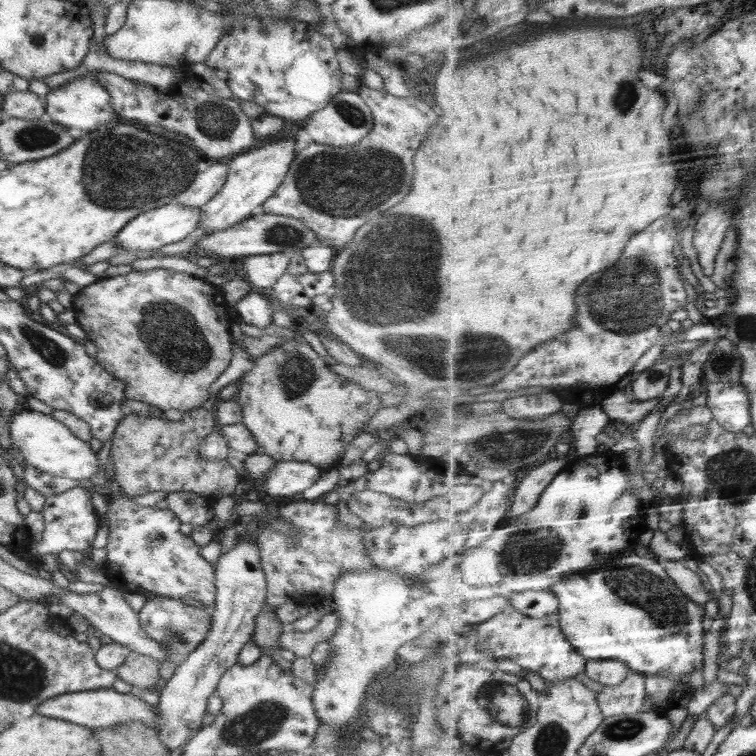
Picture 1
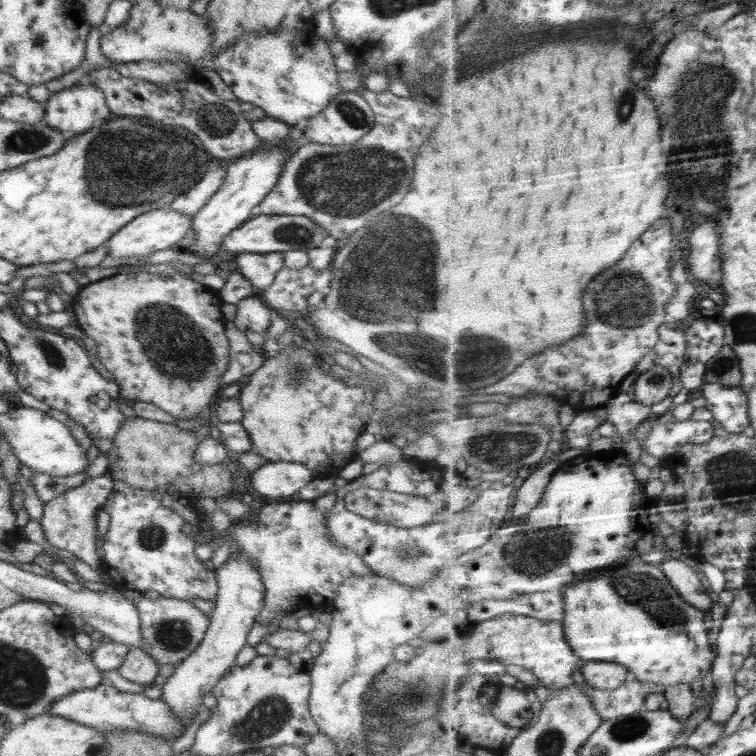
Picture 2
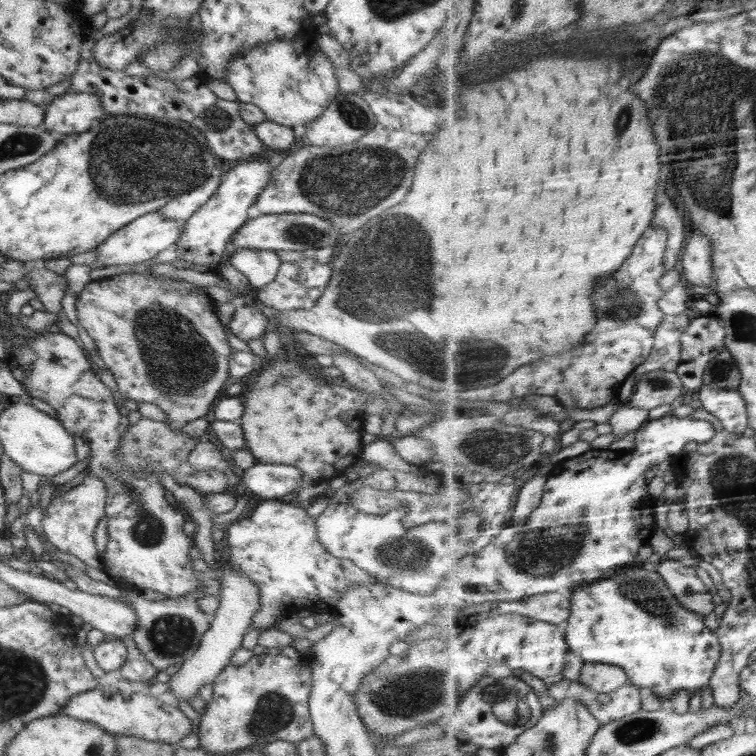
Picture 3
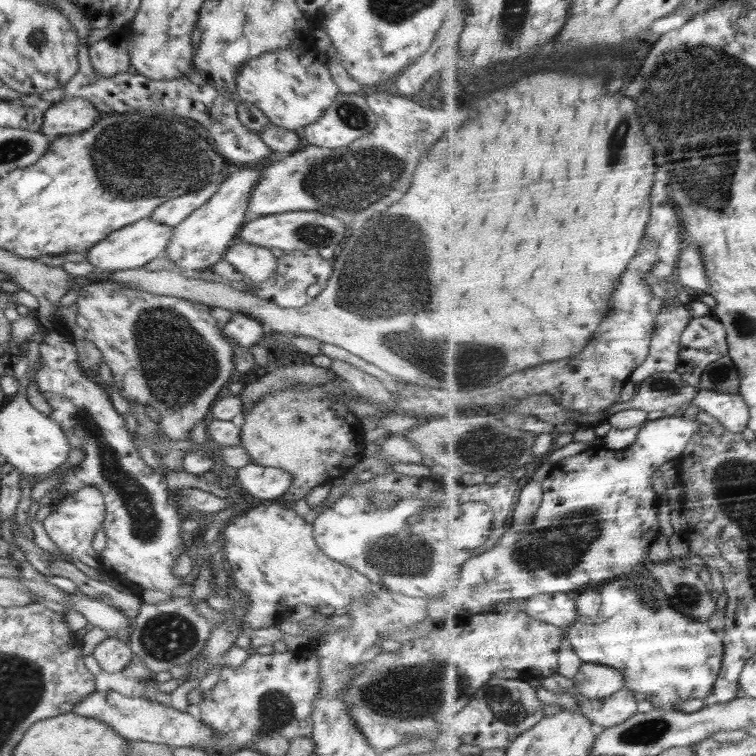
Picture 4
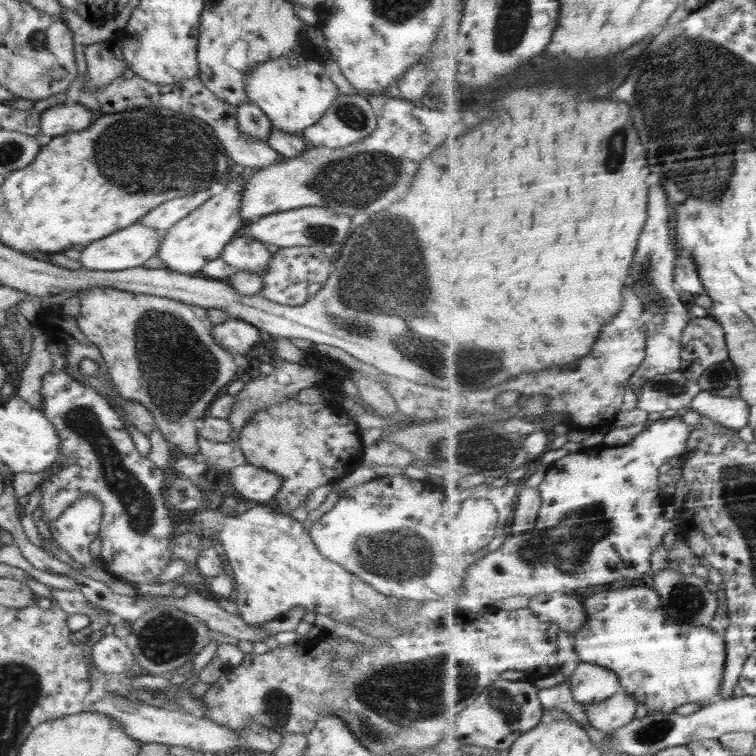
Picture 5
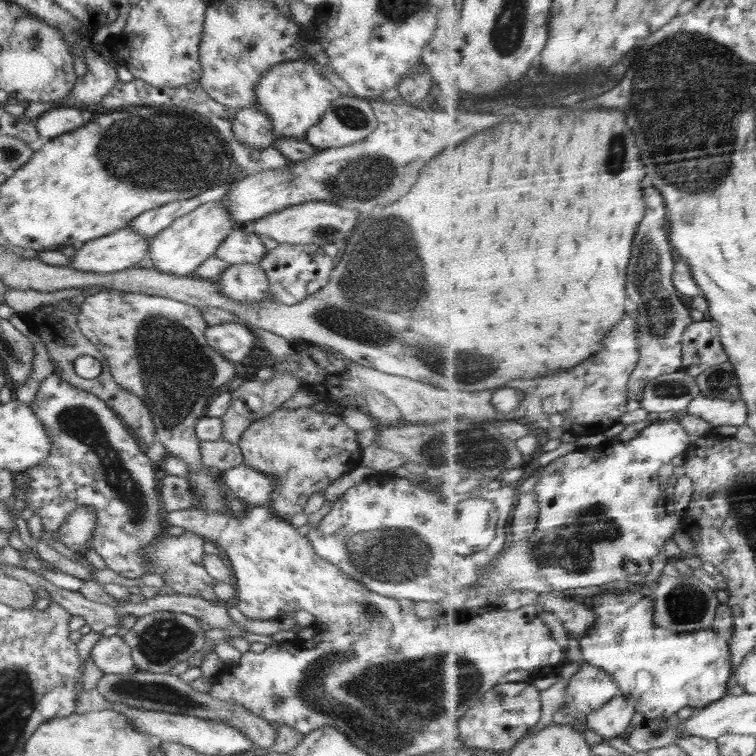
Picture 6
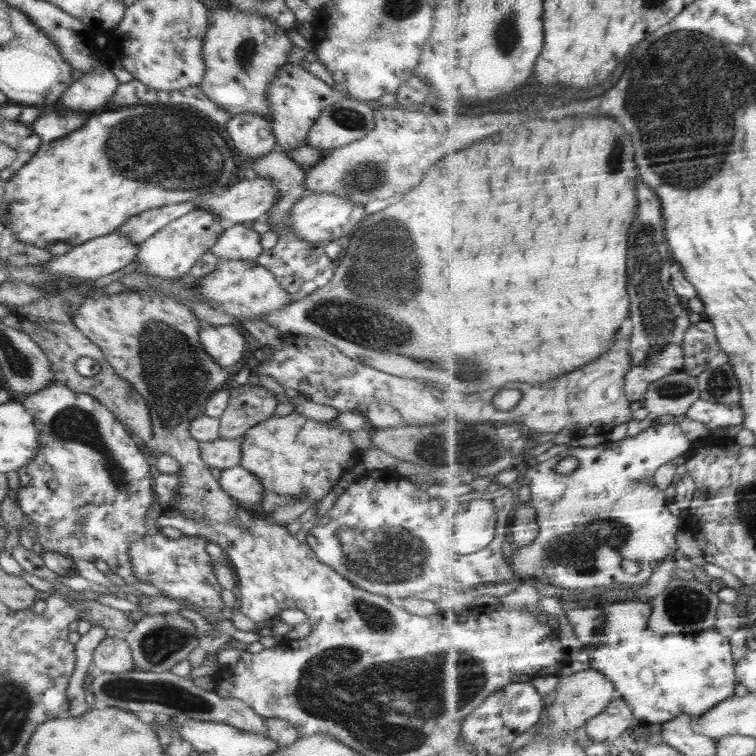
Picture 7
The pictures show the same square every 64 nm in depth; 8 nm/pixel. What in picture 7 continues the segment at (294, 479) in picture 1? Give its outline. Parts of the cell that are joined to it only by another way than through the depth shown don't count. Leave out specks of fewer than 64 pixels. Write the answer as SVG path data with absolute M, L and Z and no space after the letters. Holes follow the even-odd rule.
M240 465L221 470L217 477L221 489L239 504L256 508L256 505L264 500L263 486L259 478Z

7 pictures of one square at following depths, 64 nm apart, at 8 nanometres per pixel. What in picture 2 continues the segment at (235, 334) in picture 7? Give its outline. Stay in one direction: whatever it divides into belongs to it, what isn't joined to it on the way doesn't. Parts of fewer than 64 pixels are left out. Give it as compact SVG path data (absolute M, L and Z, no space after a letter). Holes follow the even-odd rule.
M257 293L239 300L237 304L233 321L238 330L262 332L270 326L270 317L274 311Z

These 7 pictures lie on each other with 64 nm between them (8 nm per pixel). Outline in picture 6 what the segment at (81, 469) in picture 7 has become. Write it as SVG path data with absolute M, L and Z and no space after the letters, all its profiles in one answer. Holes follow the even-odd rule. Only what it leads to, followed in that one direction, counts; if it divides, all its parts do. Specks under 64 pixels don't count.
M52 374L40 384L36 400L29 406L48 433L52 453L40 464L22 471L28 477L27 490L24 493L26 507L30 507L34 515L42 519L43 530L49 532L57 541L61 526L72 512L78 507L92 507L96 511L96 526L88 542L85 542L86 550L94 548L106 566L124 578L137 579L143 574L152 573L147 572L147 548L155 538L167 534L167 526L162 521L160 485L156 482L156 478L163 476L160 468L152 464L145 452L140 450L135 436L104 401L100 401L100 398L90 392L62 381L60 374Z

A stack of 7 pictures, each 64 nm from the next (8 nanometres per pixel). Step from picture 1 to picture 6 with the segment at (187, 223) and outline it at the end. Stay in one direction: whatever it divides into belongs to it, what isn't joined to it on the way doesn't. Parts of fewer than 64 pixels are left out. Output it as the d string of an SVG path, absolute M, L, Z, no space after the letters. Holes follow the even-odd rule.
M129 227L90 239L69 257L69 268L94 274L116 273L147 257L153 236L144 236Z

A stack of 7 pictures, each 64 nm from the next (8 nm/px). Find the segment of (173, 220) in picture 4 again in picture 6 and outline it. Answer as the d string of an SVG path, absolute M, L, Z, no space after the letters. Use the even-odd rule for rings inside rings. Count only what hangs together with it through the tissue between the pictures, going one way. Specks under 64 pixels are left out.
M230 182L216 185L192 198L168 202L168 204L144 211L140 216L133 218L128 227L144 236L154 236L161 230L168 228L176 218L191 213L195 208L206 204L206 202L221 198L229 189L229 185Z

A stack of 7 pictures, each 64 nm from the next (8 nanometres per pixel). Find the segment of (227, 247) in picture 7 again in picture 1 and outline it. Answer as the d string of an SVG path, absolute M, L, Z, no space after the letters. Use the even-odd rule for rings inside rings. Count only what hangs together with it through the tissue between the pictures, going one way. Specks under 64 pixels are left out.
M281 252L261 255L248 255L242 258L245 279L263 292L268 292L277 278L286 273L290 256Z

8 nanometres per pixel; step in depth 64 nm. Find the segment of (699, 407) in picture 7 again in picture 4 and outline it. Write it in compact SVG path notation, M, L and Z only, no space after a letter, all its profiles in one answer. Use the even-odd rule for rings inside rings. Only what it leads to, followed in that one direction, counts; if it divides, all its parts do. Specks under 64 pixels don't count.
M702 389L693 403L719 418L723 427L732 432L743 433L750 426L750 406L740 393L728 394Z

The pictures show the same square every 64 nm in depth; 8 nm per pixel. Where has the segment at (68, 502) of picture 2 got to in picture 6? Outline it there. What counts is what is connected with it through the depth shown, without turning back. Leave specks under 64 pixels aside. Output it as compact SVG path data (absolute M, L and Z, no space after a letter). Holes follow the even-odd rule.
M78 507L61 526L59 540L79 556L85 557L85 542L88 542L95 526L96 511L92 507Z

